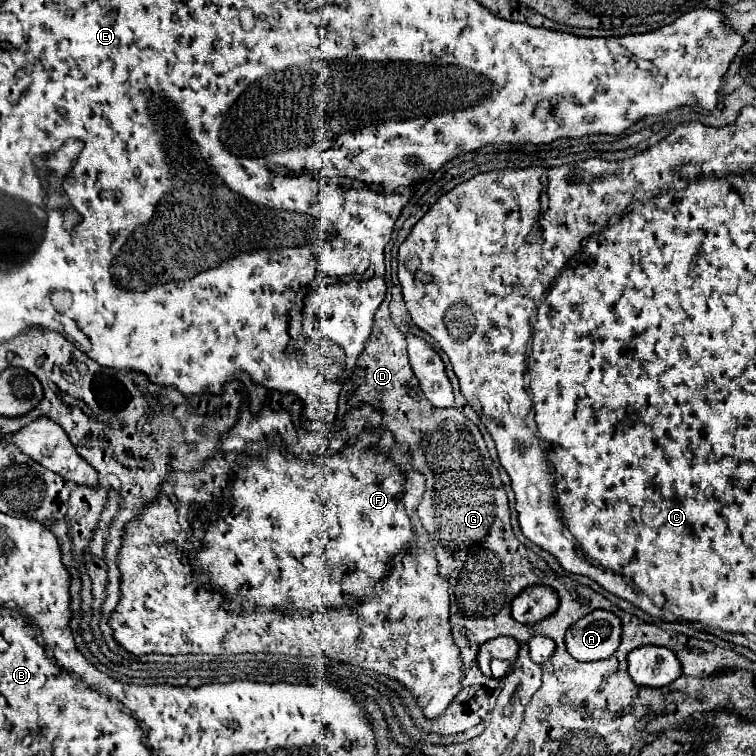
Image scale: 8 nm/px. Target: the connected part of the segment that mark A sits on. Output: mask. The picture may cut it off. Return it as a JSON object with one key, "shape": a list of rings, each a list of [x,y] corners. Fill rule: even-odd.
{"shape":[[[593,610],[567,630],[569,654],[581,662],[609,658],[619,648],[621,624],[621,618],[609,610]]]}

